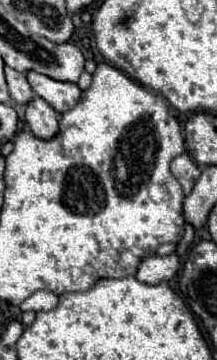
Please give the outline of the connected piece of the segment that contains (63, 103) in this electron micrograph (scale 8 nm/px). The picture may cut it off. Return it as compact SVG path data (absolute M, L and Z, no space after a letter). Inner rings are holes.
M28 71L26 77L28 77L32 91L38 97L42 97L44 101L48 101L58 113L74 107L74 103L78 103L78 95L82 93L76 83L56 81L56 79L50 79L46 75L40 75L36 71Z

